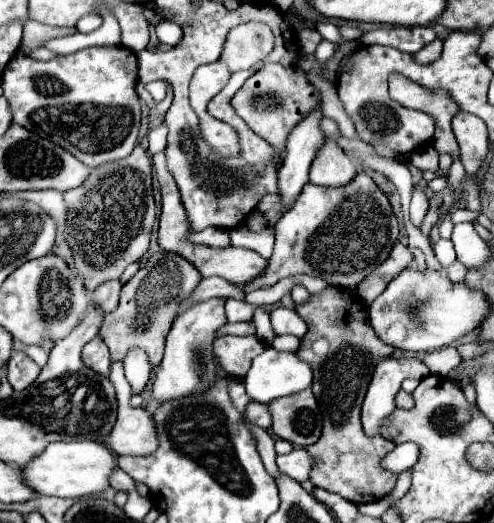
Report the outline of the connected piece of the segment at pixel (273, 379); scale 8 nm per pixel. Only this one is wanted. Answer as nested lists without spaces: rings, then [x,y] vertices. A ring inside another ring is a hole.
[[[267,347],[261,355],[253,359],[253,365],[245,377],[245,389],[247,395],[259,403],[271,403],[273,399],[295,395],[299,391],[309,389],[313,383],[313,369],[309,369],[309,363],[301,361],[297,353],[281,353],[273,347]]]

